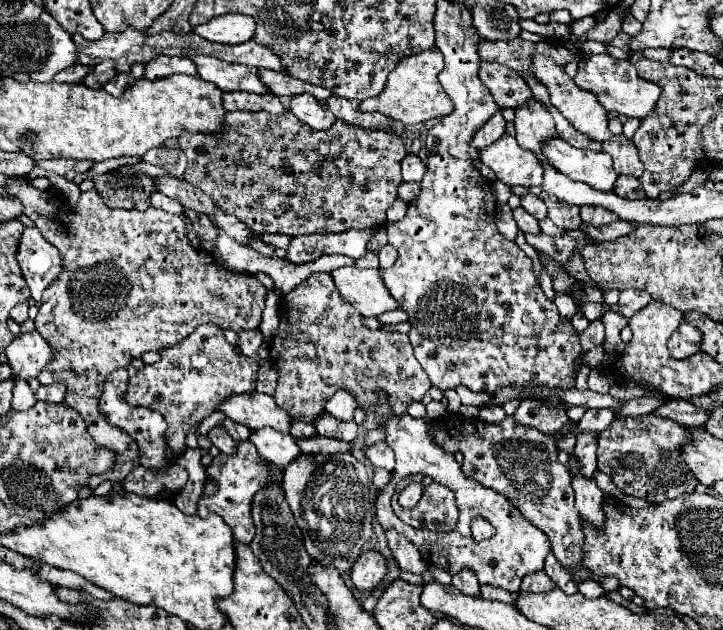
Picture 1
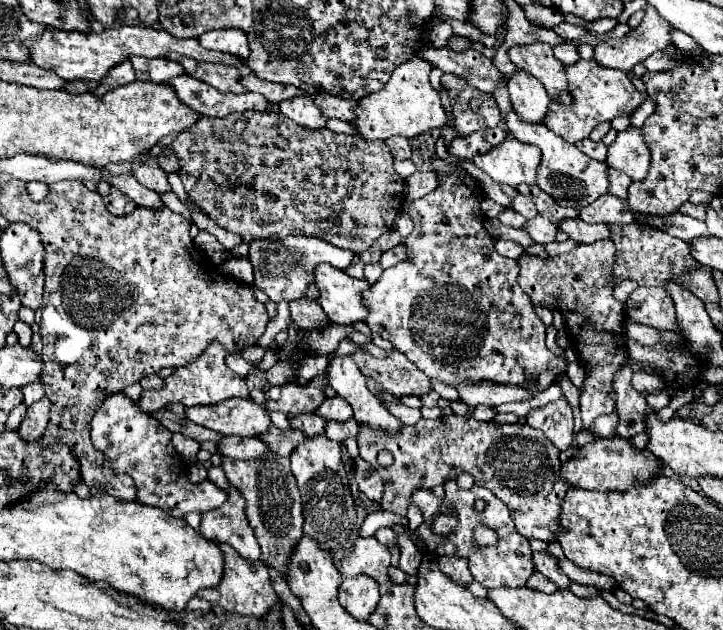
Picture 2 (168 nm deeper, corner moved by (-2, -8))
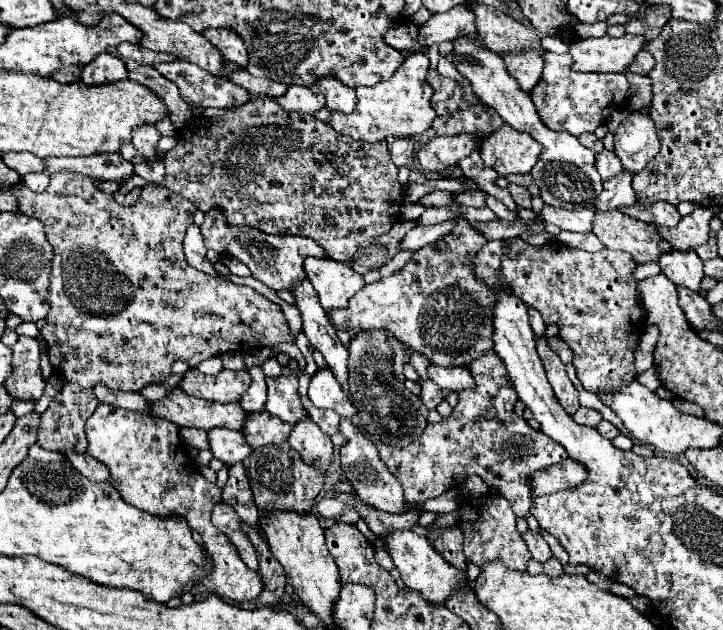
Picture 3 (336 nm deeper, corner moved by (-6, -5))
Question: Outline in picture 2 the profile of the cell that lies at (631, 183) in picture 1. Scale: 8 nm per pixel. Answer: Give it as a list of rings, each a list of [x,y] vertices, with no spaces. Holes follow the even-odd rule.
[[[608,168],[608,180],[610,180],[608,190],[610,190],[614,196],[618,196],[618,198],[626,200],[628,186],[630,186],[630,182],[632,182],[632,180],[630,180],[624,172],[620,172],[620,170],[616,170],[616,168]]]

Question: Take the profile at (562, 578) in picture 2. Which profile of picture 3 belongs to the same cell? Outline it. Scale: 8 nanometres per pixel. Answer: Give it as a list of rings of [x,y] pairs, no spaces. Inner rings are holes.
[[[528,531],[528,533],[524,533],[522,537],[524,537],[524,541],[526,541],[526,545],[528,545],[528,549],[530,549],[530,553],[532,553],[532,557],[534,557],[536,561],[546,563],[546,561],[552,557],[552,551],[550,551],[548,543],[542,539],[542,535],[536,535],[536,533]]]

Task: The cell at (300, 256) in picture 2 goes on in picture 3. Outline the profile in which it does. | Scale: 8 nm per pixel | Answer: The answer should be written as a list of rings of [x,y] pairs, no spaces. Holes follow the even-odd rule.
[[[212,209],[206,213],[206,219],[200,227],[206,249],[214,249],[216,253],[232,255],[240,259],[254,275],[254,279],[266,283],[270,289],[278,291],[292,291],[292,285],[296,281],[304,281],[304,257],[316,255],[326,257],[324,249],[316,245],[316,241],[308,237],[294,237],[294,235],[264,235],[262,231],[256,231],[252,227],[232,227],[224,221],[224,215],[218,209]]]

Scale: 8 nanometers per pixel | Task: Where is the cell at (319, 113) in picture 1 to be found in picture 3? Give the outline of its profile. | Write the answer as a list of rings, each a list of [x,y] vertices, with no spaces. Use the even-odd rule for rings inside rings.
[[[292,85],[286,95],[276,99],[286,111],[296,111],[300,115],[314,115],[324,107],[324,97],[312,93],[308,87]]]

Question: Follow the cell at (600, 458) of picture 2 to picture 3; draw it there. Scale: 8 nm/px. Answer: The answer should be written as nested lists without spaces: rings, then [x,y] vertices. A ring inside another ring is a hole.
[[[570,457],[558,465],[552,465],[544,471],[538,471],[532,475],[532,491],[534,495],[550,495],[562,489],[572,489],[576,485],[580,485],[580,481],[584,481],[584,477],[588,477],[584,465],[580,465],[578,461],[572,461]]]

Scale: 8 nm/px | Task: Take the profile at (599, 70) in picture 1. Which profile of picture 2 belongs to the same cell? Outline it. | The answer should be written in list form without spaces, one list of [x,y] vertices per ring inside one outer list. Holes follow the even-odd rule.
[[[578,60],[576,64],[564,66],[564,74],[568,80],[568,94],[572,96],[572,102],[562,104],[552,100],[544,124],[570,144],[588,138],[594,126],[600,122],[610,122],[616,116],[630,116],[644,102],[644,96],[634,88],[626,72],[600,68],[598,64],[592,64],[592,60]]]

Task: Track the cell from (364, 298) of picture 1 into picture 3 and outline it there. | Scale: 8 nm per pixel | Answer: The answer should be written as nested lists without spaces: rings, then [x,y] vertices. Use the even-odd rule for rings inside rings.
[[[306,257],[304,269],[308,281],[314,285],[320,297],[320,305],[324,311],[348,307],[348,301],[356,295],[356,291],[360,291],[366,285],[362,275],[358,275],[348,263]]]

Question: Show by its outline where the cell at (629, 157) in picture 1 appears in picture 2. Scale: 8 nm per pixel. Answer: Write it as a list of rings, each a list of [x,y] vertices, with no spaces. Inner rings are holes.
[[[628,126],[618,132],[616,140],[608,146],[606,164],[626,172],[632,180],[644,180],[650,168],[650,150],[644,142],[642,130]]]

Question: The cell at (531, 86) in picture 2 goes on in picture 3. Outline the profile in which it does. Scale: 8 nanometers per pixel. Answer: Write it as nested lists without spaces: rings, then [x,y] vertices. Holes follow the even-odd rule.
[[[514,51],[514,53],[504,53],[504,63],[508,73],[516,79],[520,89],[530,93],[536,87],[536,81],[540,81],[542,73],[542,57],[536,51]]]

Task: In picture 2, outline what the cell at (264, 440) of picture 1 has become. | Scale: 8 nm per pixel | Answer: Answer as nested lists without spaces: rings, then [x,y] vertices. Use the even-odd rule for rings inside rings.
[[[222,436],[218,440],[218,452],[222,456],[232,456],[234,460],[248,460],[248,458],[260,458],[268,452],[266,444],[260,438],[240,438],[240,436]]]

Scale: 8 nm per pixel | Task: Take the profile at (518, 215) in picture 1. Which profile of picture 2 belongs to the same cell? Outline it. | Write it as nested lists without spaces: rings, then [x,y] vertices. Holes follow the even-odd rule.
[[[512,208],[502,210],[502,212],[498,214],[498,220],[500,220],[502,224],[506,224],[506,226],[512,226],[512,228],[522,228],[524,222],[526,222],[526,218],[520,216],[518,212],[514,212]]]

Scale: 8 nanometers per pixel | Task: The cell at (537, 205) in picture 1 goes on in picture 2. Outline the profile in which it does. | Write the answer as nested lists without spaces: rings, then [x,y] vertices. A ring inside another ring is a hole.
[[[518,194],[514,200],[512,200],[512,210],[516,210],[518,214],[522,214],[524,218],[536,218],[538,216],[538,210],[534,206],[534,202],[528,198],[528,196],[522,196]]]

